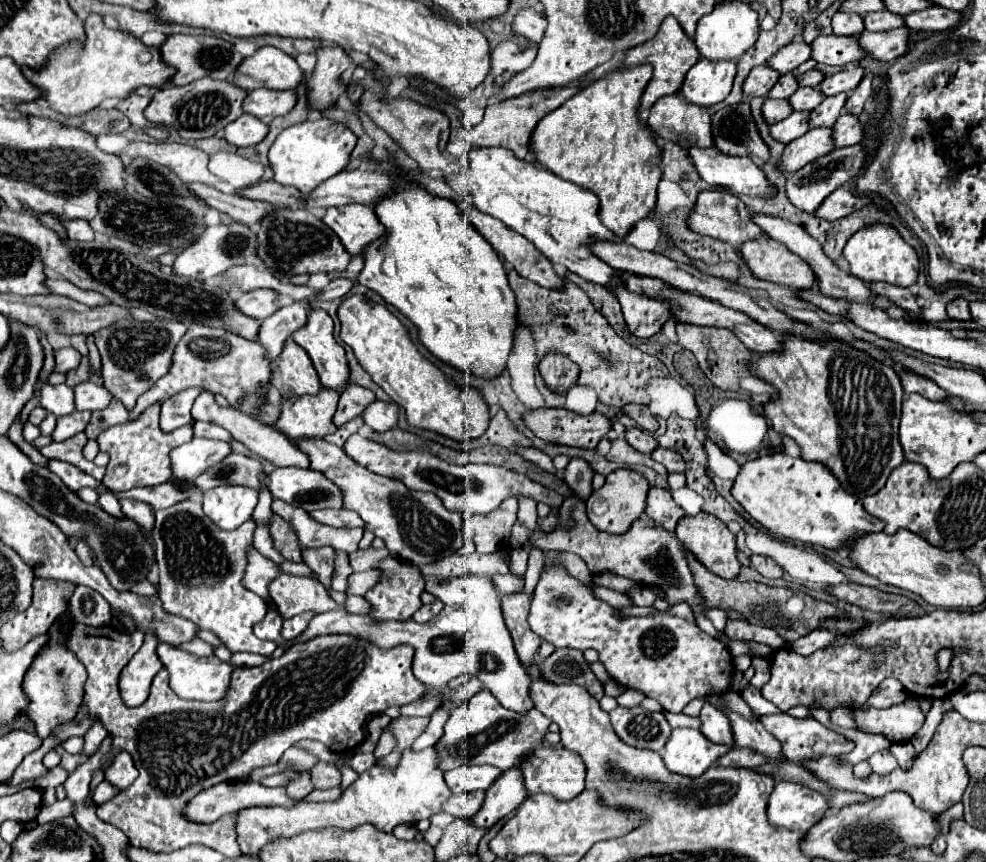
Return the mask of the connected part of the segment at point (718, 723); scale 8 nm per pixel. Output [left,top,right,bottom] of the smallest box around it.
[700,702,736,748]

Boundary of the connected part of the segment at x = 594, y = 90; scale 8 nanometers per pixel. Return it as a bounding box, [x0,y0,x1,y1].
[532,66,660,240]

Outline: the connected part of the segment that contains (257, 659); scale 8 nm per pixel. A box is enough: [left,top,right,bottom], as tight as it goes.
[232,652,270,666]

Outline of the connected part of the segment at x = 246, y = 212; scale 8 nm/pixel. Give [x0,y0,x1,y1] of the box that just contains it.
[188,184,278,226]

